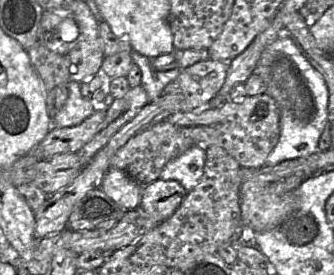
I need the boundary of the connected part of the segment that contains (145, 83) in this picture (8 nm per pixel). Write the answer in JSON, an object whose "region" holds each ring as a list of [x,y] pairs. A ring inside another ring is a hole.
{"region":[[[136,51],[130,52],[130,56],[142,73],[141,86],[147,93],[147,104],[155,103],[161,96],[164,88],[178,77],[181,70],[176,68],[169,71],[157,71],[152,65],[152,59]]]}

